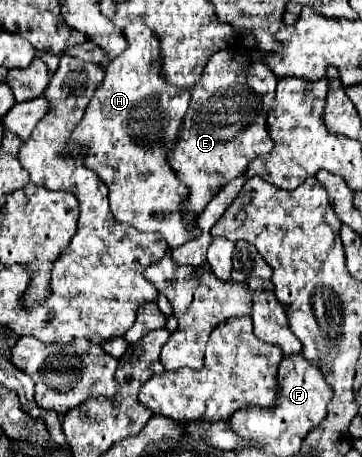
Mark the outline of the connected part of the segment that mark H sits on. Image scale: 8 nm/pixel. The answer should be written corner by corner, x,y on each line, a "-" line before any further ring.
130,22
124,28
124,38
128,42
128,48
118,58
108,62
104,80
94,92
94,98
90,100
82,122
70,134
66,150
70,150
70,156
80,156
86,168
100,174
102,182
108,186
110,210
118,222
134,226
140,232
158,232
164,236
170,248
176,248
200,234
198,230
186,230
182,224
180,202
186,198
186,186
176,180
174,170
166,162
166,156
170,148
174,148
174,142
178,138
182,118
188,110
190,92
178,92
172,86
166,86
166,82
162,82
158,36
150,32
144,22

